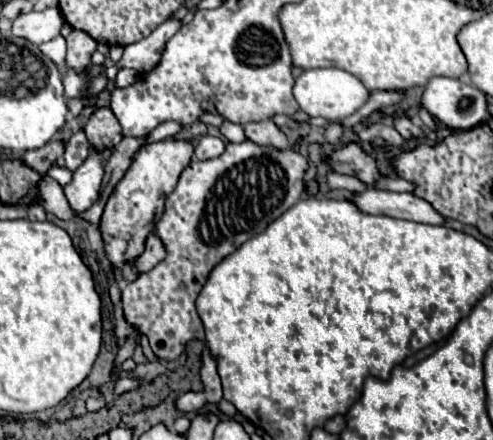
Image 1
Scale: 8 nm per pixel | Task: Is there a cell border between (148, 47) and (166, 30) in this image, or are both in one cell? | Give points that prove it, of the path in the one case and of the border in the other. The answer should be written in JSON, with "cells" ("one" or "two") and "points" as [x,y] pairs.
{"cells":"one","points":[[160,31]]}

